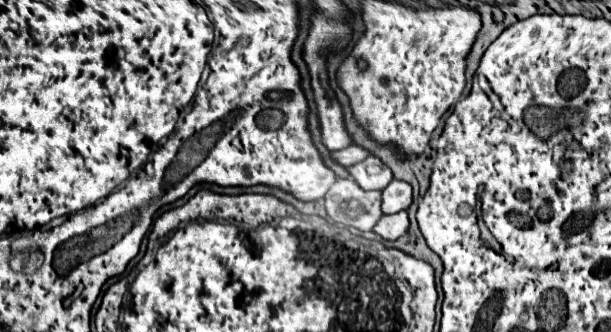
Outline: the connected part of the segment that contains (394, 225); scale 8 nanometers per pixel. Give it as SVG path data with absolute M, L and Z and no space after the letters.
M396 212L382 216L380 222L374 226L374 232L386 240L396 240L404 236L404 232L408 232L408 224L408 212Z

